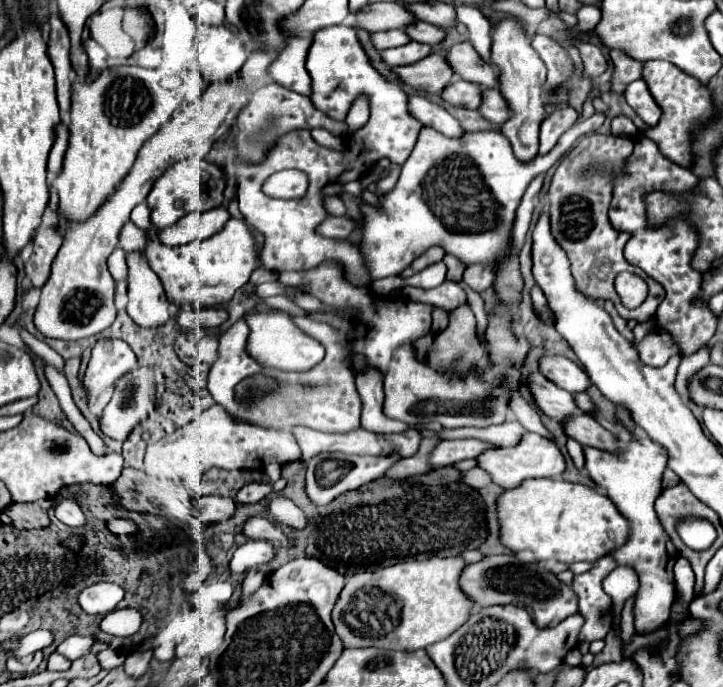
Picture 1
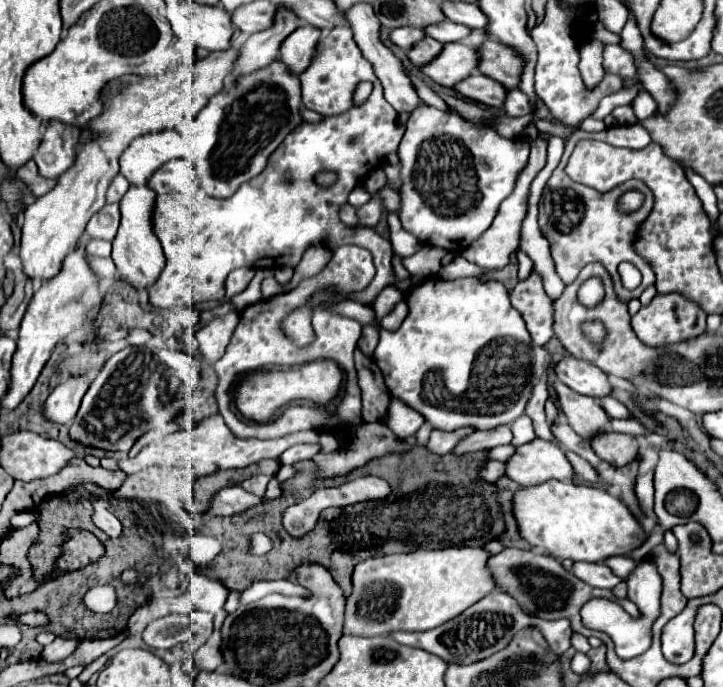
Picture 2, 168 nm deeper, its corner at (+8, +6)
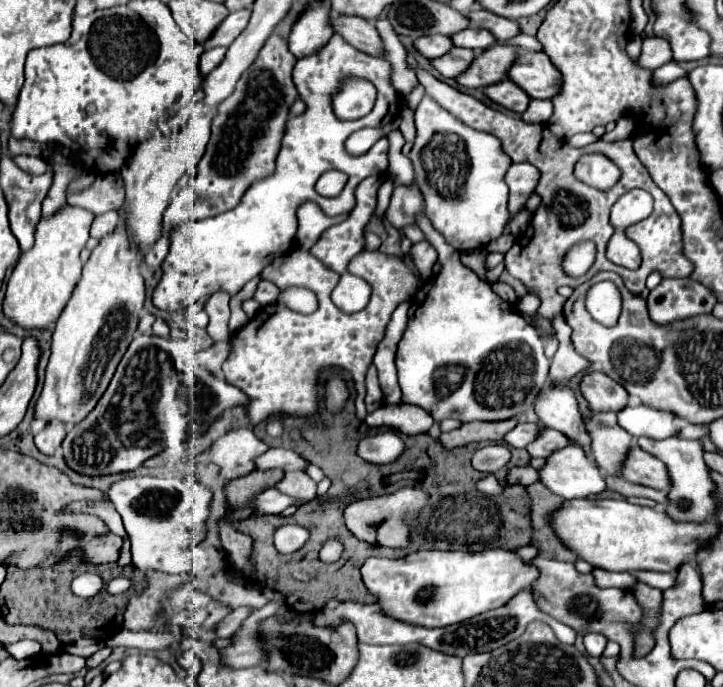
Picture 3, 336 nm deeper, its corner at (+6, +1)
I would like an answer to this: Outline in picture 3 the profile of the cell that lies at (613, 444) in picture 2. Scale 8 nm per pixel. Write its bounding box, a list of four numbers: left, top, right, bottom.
[619,445,669,489]

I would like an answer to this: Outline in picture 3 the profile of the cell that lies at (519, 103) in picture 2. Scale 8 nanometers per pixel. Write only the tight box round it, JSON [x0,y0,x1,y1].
[521,99,551,123]

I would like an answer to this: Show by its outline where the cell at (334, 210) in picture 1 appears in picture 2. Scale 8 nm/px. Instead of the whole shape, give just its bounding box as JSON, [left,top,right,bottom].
[339,204,361,228]

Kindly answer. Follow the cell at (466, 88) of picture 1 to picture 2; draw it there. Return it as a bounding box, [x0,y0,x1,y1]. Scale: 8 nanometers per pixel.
[455,72,507,108]

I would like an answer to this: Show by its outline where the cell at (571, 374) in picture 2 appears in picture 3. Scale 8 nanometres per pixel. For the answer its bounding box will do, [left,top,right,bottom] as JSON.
[579,371,629,411]

